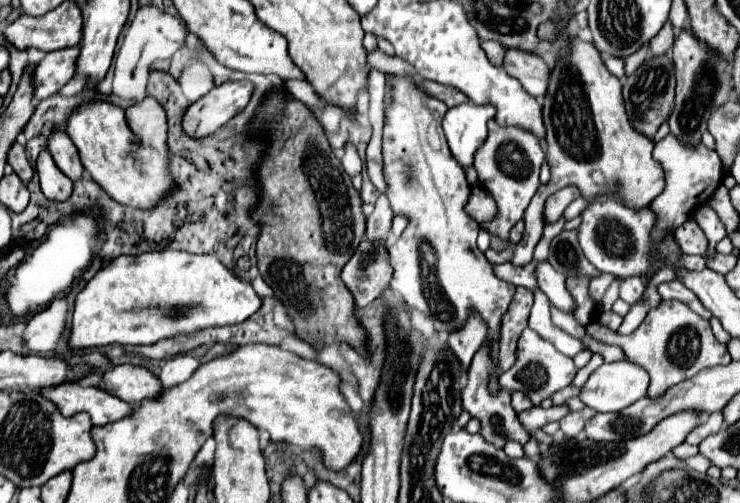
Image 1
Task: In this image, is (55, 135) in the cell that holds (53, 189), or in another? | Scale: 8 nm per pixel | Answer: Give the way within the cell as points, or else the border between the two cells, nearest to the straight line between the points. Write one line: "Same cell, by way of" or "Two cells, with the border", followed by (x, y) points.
Two cells, with the border (47, 149), (52, 155), (54, 162), (58, 165), (58, 168), (73, 181)

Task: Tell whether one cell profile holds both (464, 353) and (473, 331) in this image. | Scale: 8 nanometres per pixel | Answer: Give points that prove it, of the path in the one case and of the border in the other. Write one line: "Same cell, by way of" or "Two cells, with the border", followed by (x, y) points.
Same cell, by way of (473, 343)

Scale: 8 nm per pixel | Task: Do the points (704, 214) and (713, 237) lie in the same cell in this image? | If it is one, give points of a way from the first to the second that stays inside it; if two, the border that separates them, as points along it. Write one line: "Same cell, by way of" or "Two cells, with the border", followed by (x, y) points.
Same cell, by way of (710, 223)

